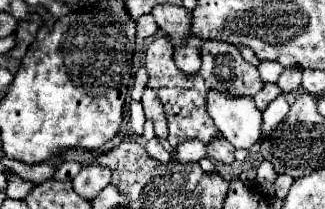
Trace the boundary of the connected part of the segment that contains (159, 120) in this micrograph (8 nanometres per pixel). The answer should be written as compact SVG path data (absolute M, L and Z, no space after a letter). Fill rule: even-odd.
M147 87L142 95L141 103L146 119L154 122L156 138L164 140L164 138L168 136L167 120L163 111L163 106L158 99L156 92Z

